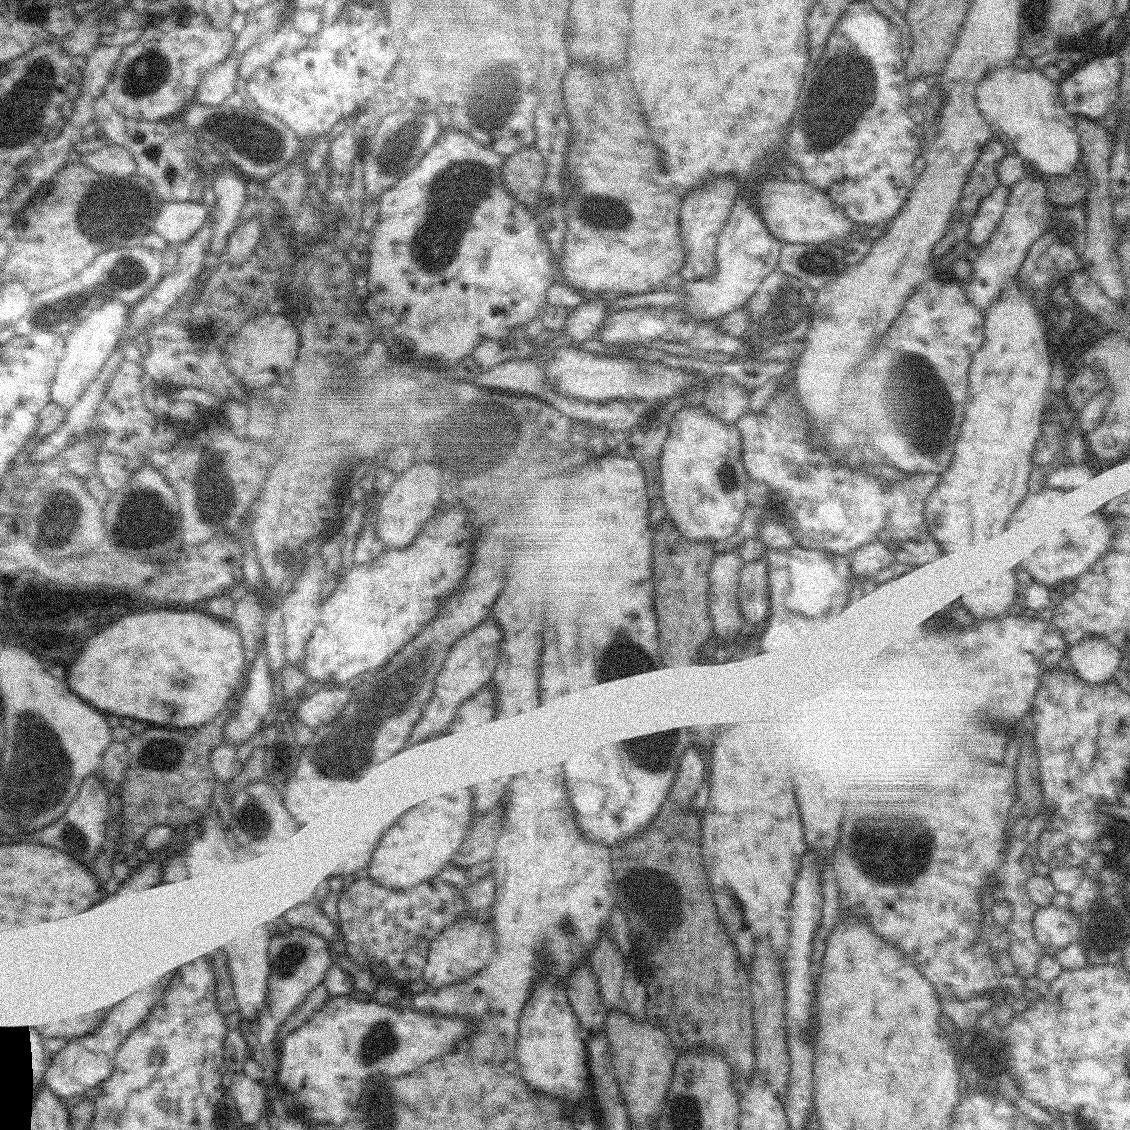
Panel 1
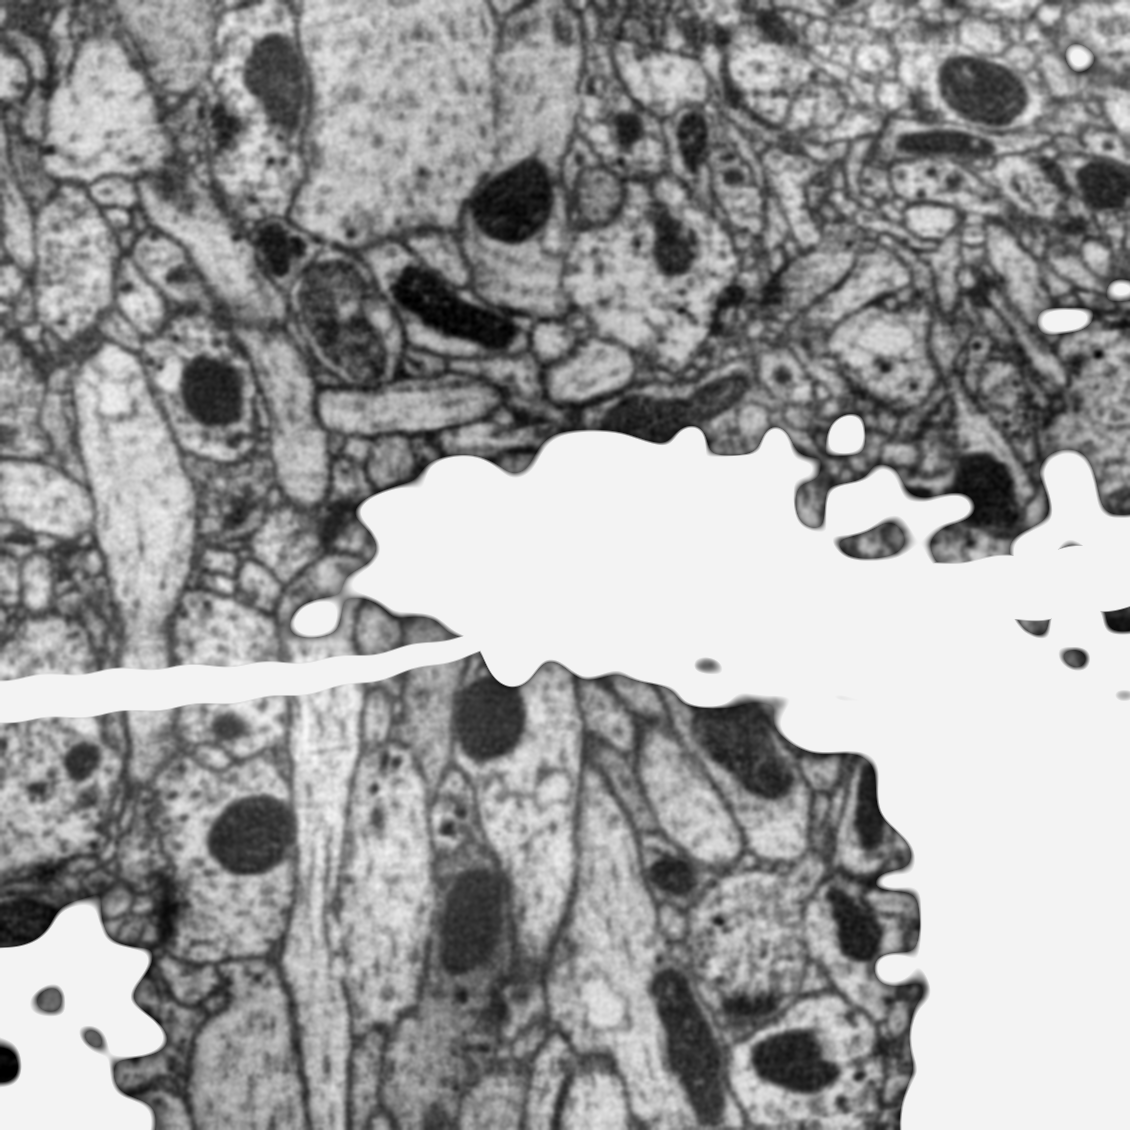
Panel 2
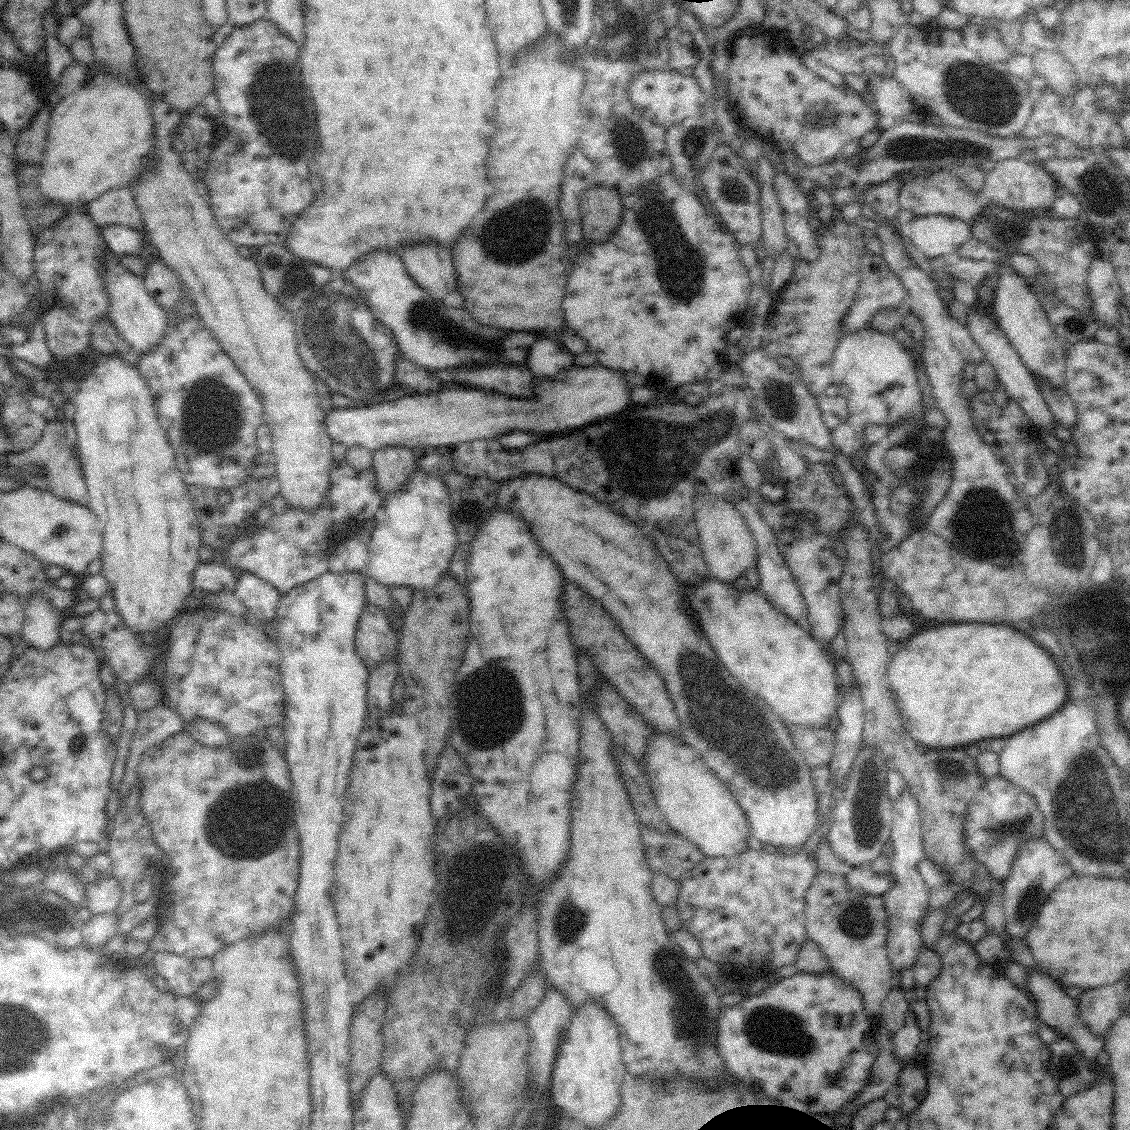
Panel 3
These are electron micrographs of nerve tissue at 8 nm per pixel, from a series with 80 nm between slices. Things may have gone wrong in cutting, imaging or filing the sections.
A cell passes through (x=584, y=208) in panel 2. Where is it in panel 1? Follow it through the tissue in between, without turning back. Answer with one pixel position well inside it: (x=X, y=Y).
(x=524, y=172)

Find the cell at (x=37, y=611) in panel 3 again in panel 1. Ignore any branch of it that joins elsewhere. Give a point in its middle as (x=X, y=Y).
(x=1093, y=661)

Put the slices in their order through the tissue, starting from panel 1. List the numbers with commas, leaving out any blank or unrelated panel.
1, 3, 2

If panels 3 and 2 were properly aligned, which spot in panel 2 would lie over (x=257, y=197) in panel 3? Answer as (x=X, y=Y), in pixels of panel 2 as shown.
(x=254, y=174)

